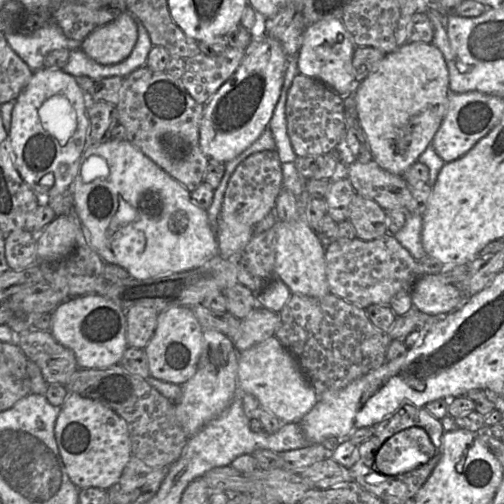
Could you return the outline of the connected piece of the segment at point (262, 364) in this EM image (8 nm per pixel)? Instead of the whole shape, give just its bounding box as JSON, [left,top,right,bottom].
[237,336,318,423]

